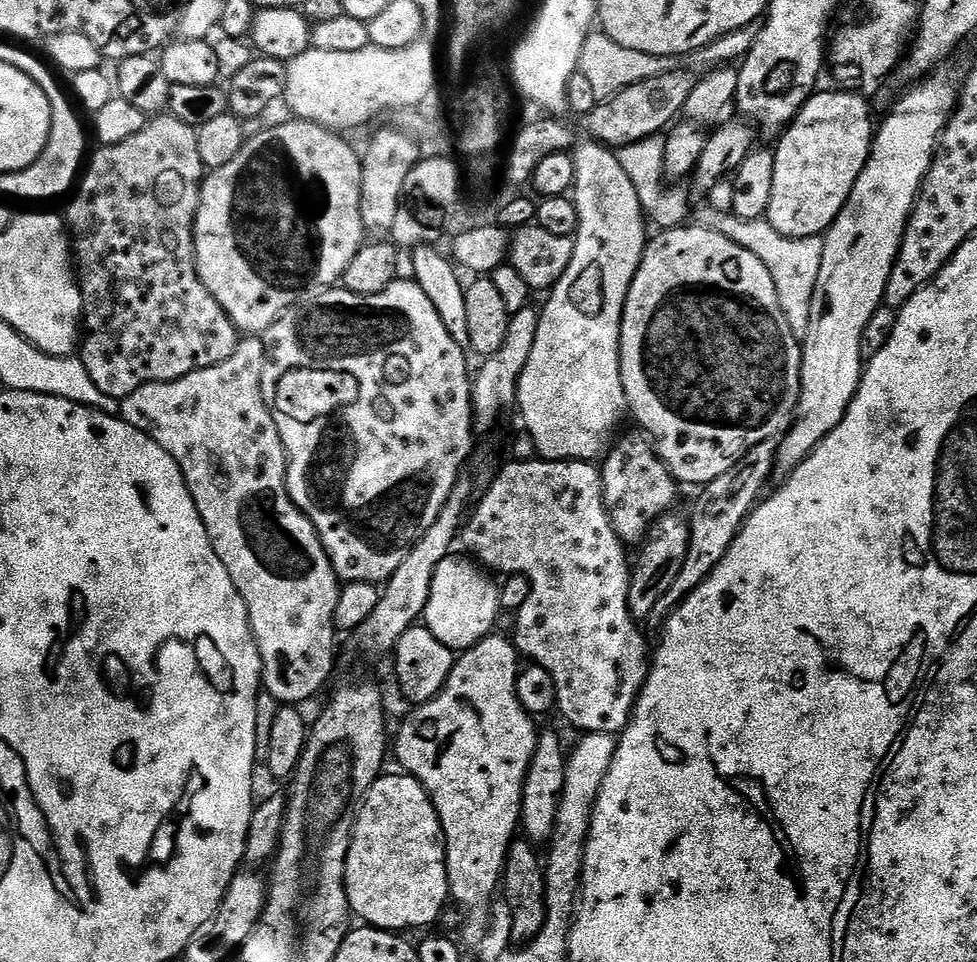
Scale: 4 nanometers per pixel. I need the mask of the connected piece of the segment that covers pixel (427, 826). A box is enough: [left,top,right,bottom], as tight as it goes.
[344,774,450,934]

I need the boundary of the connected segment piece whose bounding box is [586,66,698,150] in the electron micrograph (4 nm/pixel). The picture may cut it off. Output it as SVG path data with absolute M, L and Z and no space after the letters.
M676 66L666 73L626 86L608 100L597 103L596 109L587 113L588 128L592 131L589 133L613 150L661 135L683 113L686 98L690 98L690 90L694 90L697 79L697 73Z

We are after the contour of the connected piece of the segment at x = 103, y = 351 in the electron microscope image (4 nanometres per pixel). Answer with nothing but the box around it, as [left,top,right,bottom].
[66,114,242,401]

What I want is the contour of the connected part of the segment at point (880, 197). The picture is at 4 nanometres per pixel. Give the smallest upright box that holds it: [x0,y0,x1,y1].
[774,75,957,477]

